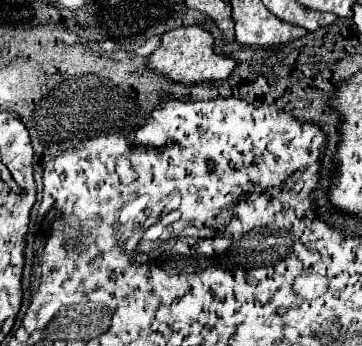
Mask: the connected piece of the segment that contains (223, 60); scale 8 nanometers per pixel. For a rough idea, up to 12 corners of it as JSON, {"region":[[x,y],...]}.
{"region":[[202,26],[170,30],[148,68],[174,82],[226,80],[238,62]]}

